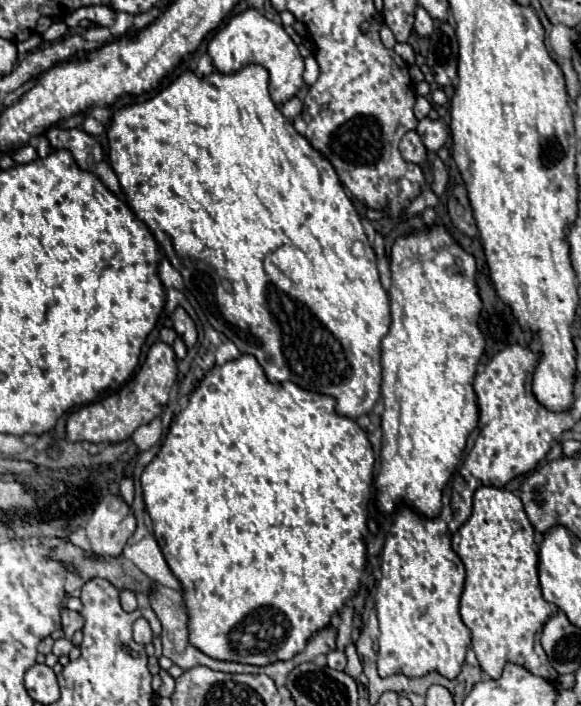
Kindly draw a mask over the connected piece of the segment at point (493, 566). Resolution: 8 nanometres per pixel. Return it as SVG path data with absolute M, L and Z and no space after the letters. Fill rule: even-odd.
M480 487L474 493L474 509L470 519L452 535L452 549L460 555L466 567L466 585L460 601L460 615L464 625L472 631L472 649L480 661L484 673L492 679L502 675L506 663L526 667L532 675L548 681L556 681L558 673L550 667L546 653L540 645L540 635L544 623L558 613L558 607L544 601L540 581L538 581L538 543L534 527L530 525L520 497L506 489Z

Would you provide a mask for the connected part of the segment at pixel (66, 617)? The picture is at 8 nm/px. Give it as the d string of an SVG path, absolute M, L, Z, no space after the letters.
M62 609L62 629L66 633L66 639L72 639L74 631L78 631L82 627L82 617L80 613L72 613L70 609Z

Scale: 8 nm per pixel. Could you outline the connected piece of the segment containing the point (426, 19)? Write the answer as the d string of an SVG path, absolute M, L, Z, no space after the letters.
M422 5L416 7L416 21L414 21L414 31L418 37L428 37L432 33L432 27L434 27L434 19L426 13L426 9Z

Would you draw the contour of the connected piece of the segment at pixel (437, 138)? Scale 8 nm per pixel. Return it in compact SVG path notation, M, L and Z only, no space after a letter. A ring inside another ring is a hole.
M428 117L418 123L416 131L422 137L422 141L424 141L428 151L438 151L448 141L448 129L440 121L432 121Z

